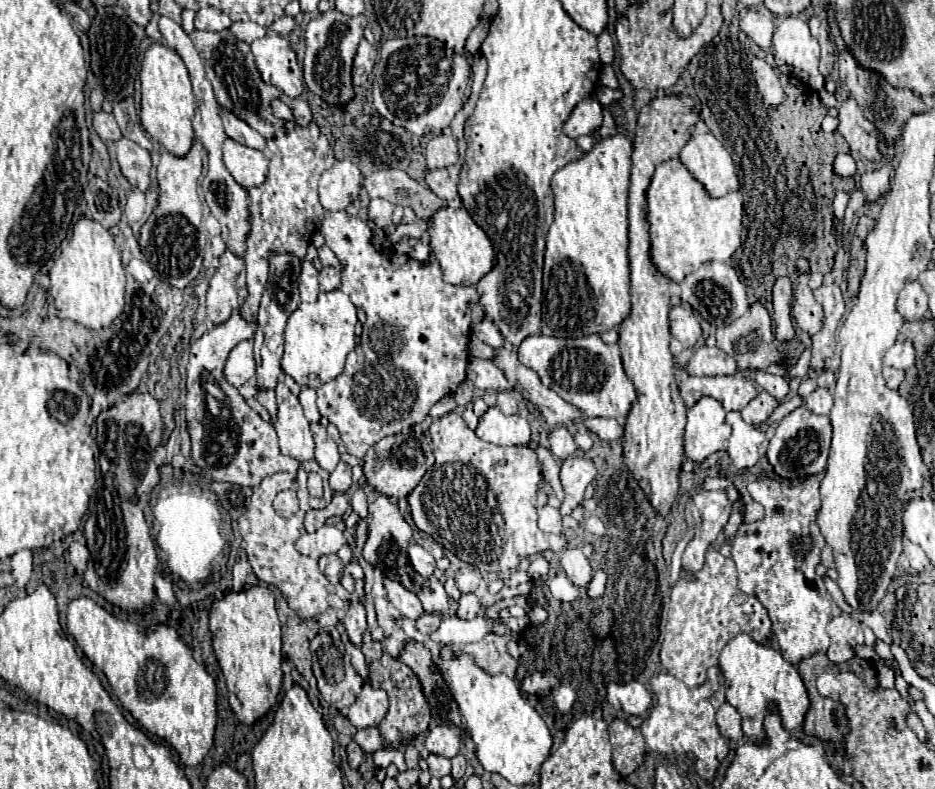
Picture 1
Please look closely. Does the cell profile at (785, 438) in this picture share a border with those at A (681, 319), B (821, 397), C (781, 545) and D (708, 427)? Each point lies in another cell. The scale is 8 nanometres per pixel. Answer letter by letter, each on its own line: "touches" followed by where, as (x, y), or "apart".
A: apart
B: touches (813, 411)
C: touches (796, 478)
D: apart

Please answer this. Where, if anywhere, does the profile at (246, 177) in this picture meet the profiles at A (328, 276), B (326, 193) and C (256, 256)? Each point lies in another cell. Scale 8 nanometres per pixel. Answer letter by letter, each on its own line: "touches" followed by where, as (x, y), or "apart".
A: apart
B: apart
C: touches (266, 174)

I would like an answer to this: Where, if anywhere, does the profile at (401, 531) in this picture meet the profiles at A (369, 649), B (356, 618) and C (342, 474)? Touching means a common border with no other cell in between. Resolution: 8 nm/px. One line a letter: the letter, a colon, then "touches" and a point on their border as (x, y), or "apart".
A: apart
B: apart
C: apart

